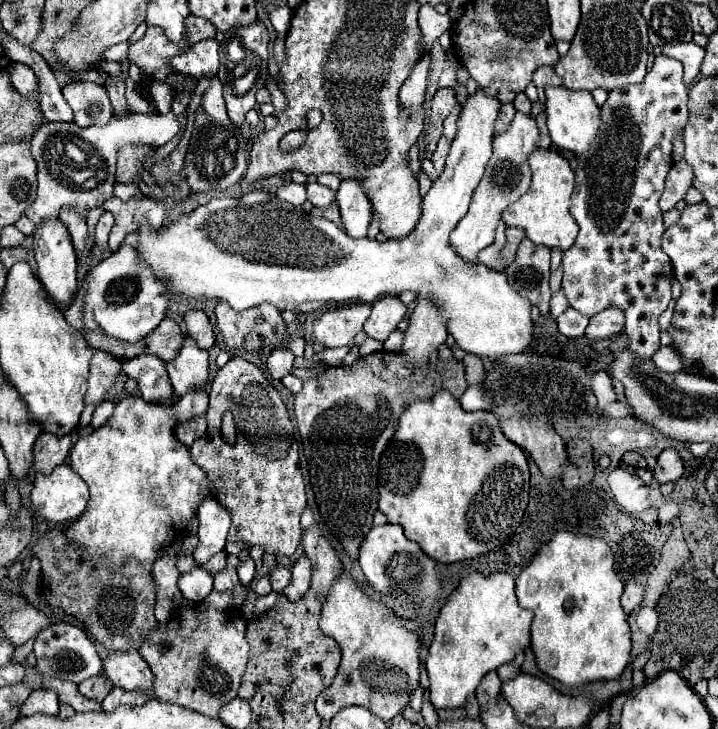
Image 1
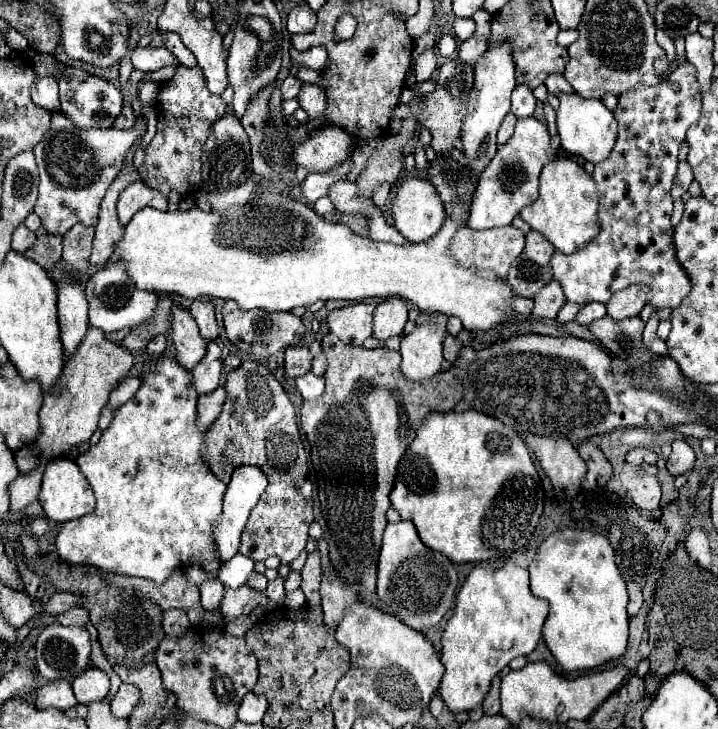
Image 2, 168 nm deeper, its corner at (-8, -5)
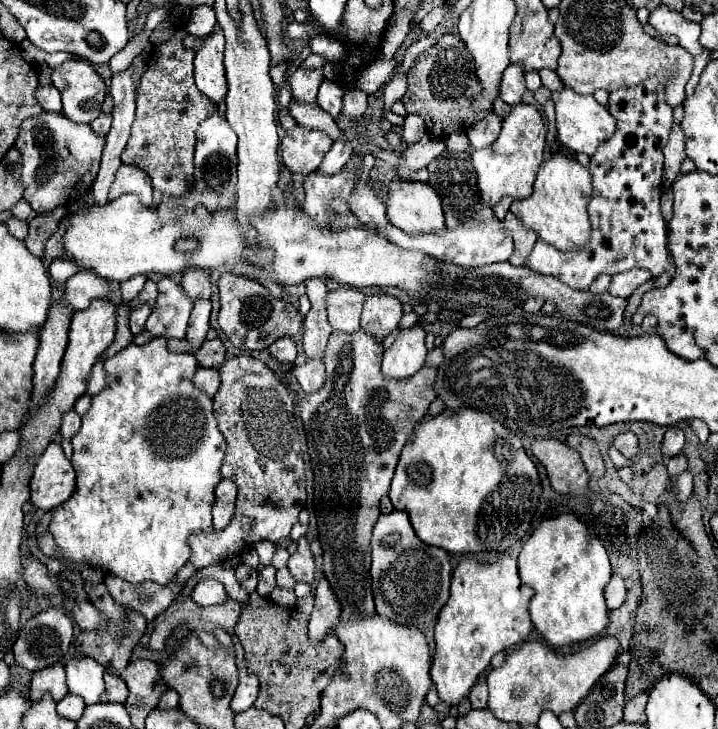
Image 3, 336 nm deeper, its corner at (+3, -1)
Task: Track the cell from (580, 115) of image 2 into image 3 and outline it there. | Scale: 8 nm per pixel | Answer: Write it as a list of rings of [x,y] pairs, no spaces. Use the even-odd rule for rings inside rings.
[[[565,88],[561,92],[553,92],[553,104],[557,114],[557,138],[565,148],[571,148],[573,152],[583,152],[587,156],[593,156],[597,146],[613,136],[615,132],[615,120],[607,112],[605,106],[597,104],[593,96],[581,96],[573,92],[571,88]]]

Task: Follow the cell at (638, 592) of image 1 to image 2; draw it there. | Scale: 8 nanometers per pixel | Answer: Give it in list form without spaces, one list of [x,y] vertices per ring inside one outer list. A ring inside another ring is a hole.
[[[628,584],[628,596],[630,596],[630,600],[628,600],[628,616],[634,616],[642,606],[642,590],[638,586],[634,586],[634,584]]]

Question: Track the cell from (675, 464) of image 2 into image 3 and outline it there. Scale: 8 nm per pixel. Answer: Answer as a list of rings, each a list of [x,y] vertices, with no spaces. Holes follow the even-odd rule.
[[[669,428],[669,430],[665,432],[663,444],[661,444],[661,456],[663,456],[663,458],[673,458],[673,456],[681,454],[683,442],[685,442],[683,432],[681,432],[679,428]]]

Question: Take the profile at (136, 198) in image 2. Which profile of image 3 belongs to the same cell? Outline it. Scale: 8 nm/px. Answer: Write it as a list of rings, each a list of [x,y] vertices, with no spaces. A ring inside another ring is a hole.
[[[123,164],[117,174],[115,174],[115,180],[109,188],[109,200],[117,200],[119,196],[123,194],[137,194],[141,204],[145,206],[151,206],[151,196],[153,196],[153,188],[151,188],[151,180],[149,176],[145,176],[145,172],[141,172],[139,168],[133,168],[133,166],[127,166]]]

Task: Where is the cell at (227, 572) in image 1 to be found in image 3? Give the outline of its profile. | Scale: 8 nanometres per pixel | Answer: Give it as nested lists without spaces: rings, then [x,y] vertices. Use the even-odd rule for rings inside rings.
[[[231,598],[225,600],[223,604],[215,604],[215,606],[205,608],[205,614],[201,614],[201,618],[205,622],[211,622],[213,626],[219,626],[223,630],[231,630],[237,624],[239,616],[241,616],[241,606]]]

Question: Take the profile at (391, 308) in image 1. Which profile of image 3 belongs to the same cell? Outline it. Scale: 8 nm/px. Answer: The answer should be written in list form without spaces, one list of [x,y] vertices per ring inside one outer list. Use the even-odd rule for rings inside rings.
[[[371,294],[365,298],[363,314],[361,314],[361,328],[375,336],[377,340],[383,340],[393,330],[397,330],[397,324],[403,316],[401,302],[389,294]]]

